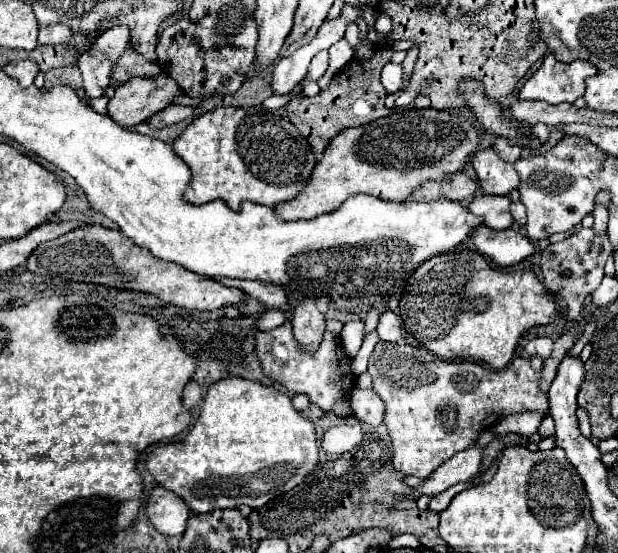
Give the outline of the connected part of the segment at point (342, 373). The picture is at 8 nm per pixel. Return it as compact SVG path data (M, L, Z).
M286 319L284 325L270 329L270 331L258 331L256 333L256 355L260 357L264 373L272 379L284 385L290 393L304 393L310 397L312 403L316 403L322 411L330 413L332 405L336 405L342 397L344 391L354 385L356 377L352 373L350 361L342 349L340 337L332 333L324 333L324 341L320 343L318 351L314 355L306 355L300 351L294 335L292 335L292 325Z

